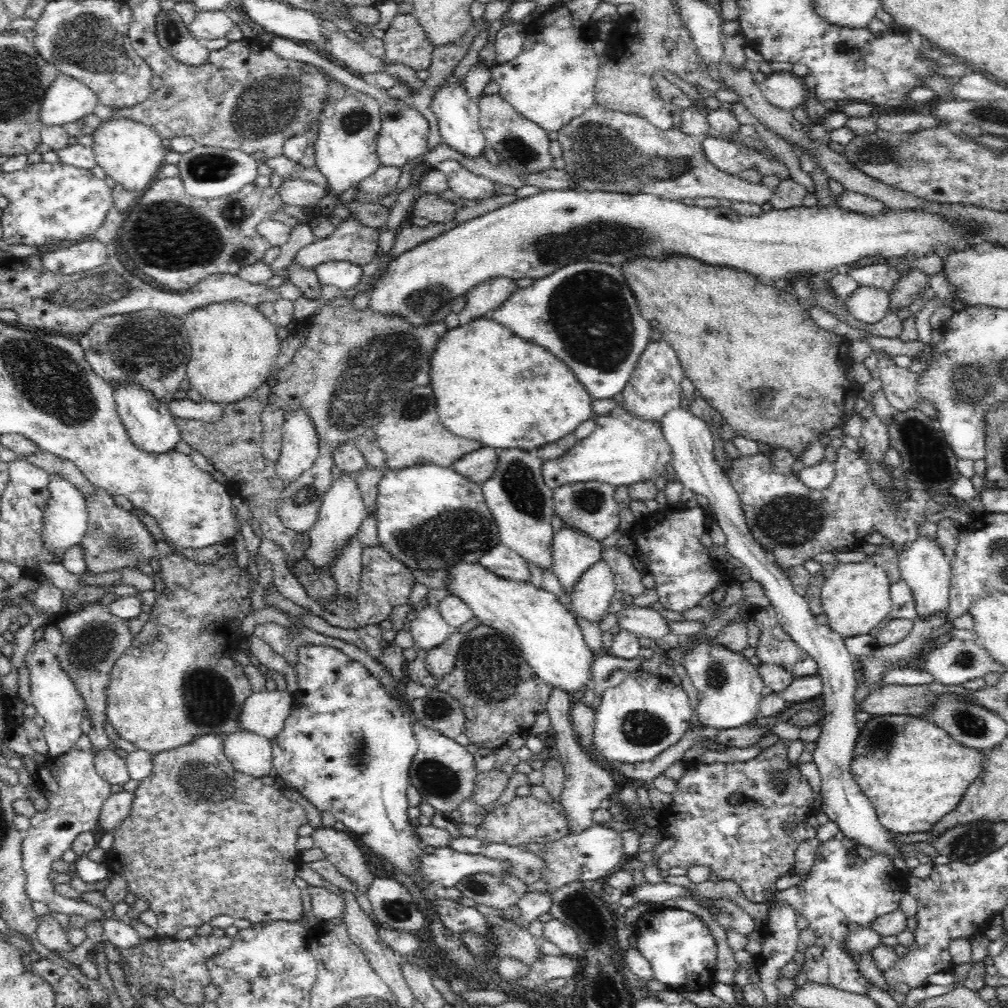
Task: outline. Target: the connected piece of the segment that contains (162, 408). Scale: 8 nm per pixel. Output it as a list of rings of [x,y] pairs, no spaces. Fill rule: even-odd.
[[[127,385],[125,388],[113,390],[116,410],[127,430],[132,444],[151,456],[161,456],[175,450],[181,434],[175,423],[175,416],[167,407],[167,403],[160,402],[152,393],[144,390],[140,385]]]

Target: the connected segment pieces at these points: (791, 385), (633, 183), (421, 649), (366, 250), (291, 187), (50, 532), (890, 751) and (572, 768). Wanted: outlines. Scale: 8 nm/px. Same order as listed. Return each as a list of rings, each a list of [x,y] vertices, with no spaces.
[[[670,256],[665,260],[648,260],[647,257],[639,257],[622,265],[621,269],[625,274],[626,282],[630,282],[630,288],[634,290],[634,296],[638,298],[638,308],[642,316],[652,328],[660,330],[661,338],[678,354],[682,370],[694,384],[697,394],[721,414],[723,422],[731,426],[734,435],[740,436],[741,442],[745,440],[762,442],[762,446],[769,446],[770,453],[774,450],[786,450],[786,454],[793,454],[794,458],[799,459],[802,458],[802,454],[806,454],[806,450],[810,450],[810,446],[814,446],[814,442],[822,442],[822,438],[830,438],[830,434],[834,434],[834,430],[842,430],[842,426],[846,426],[850,418],[858,418],[860,386],[846,377],[846,368],[853,364],[852,358],[848,356],[851,341],[820,328],[808,316],[804,305],[790,291],[774,285],[762,284],[754,275],[743,270],[706,265],[688,257]]]
[[[595,103],[584,114],[572,119],[558,132],[562,145],[564,170],[574,181],[574,189],[589,191],[614,191],[626,194],[652,194],[660,199],[681,201],[685,198],[726,199],[733,203],[764,205],[774,194],[774,188],[742,180],[716,168],[704,153],[702,140],[690,137],[680,128],[662,131],[650,122],[625,113],[613,112]]]
[[[419,606],[410,617],[411,628],[409,634],[413,638],[413,648],[419,655],[425,655],[442,645],[456,630],[449,626],[438,606]]]
[[[356,219],[340,223],[328,238],[316,239],[295,254],[302,268],[316,269],[330,261],[348,261],[365,265],[376,257],[380,231],[362,226]]]
[[[286,179],[279,189],[280,200],[287,206],[314,208],[324,198],[325,187],[300,179]]]
[[[52,474],[49,476],[50,499],[43,506],[43,525],[40,531],[40,541],[44,553],[54,563],[61,563],[64,554],[73,546],[78,545],[86,534],[87,504],[83,492],[66,482],[63,478]]]
[[[881,714],[880,716],[870,717],[865,723],[858,723],[859,733],[853,750],[853,758],[851,759],[851,776],[854,777],[859,789],[868,797],[870,804],[874,807],[875,813],[878,815],[878,820],[882,824],[883,829],[890,833],[898,835],[908,835],[918,832],[929,832],[938,819],[946,816],[950,811],[953,811],[958,803],[962,800],[966,789],[978,778],[978,775],[983,771],[982,768],[982,752],[962,746],[956,742],[945,730],[938,728],[935,724],[928,722],[922,716],[917,717],[908,714]]]
[[[554,689],[545,710],[548,711],[551,720],[551,728],[555,731],[556,750],[563,764],[565,778],[563,779],[563,791],[559,798],[563,806],[564,816],[568,821],[569,835],[586,832],[592,828],[594,811],[600,806],[602,800],[615,796],[618,784],[612,777],[612,772],[606,770],[598,762],[594,762],[578,744],[571,721],[571,696],[562,690]]]

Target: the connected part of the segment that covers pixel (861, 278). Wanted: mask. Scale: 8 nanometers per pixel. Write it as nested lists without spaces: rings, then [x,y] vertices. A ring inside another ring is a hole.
[[[870,264],[858,268],[848,268],[847,273],[859,286],[880,288],[888,294],[893,293],[900,274],[888,264]]]

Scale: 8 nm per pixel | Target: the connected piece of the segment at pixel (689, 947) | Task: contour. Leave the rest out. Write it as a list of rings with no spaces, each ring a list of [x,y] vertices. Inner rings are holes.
[[[668,904],[658,909],[648,910],[634,926],[634,935],[637,949],[651,964],[653,978],[658,982],[667,984],[674,991],[680,992],[700,992],[704,988],[710,988],[712,982],[714,982],[717,965],[717,944],[711,929],[696,914]]]

